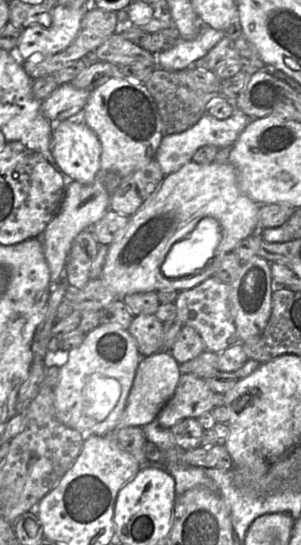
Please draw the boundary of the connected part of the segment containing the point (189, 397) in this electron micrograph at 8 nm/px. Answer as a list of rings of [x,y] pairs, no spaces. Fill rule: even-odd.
[[[182,374],[173,396],[161,409],[156,420],[170,429],[184,419],[197,419],[203,413],[212,411],[213,397],[214,392],[205,379],[193,374]]]

